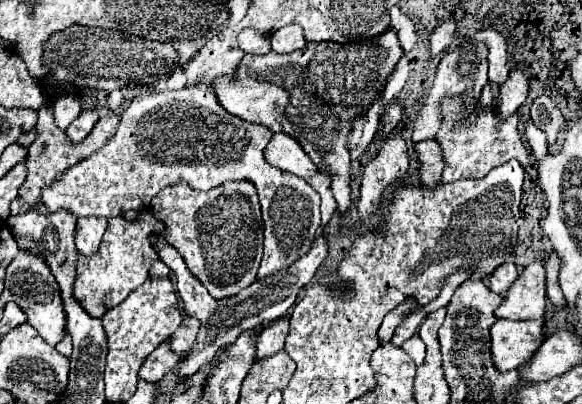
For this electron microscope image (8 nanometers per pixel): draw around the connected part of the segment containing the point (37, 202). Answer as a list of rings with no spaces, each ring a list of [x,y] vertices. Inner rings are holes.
[[[47,102],[45,106],[39,108],[39,122],[37,122],[37,140],[29,146],[29,156],[27,156],[27,178],[19,188],[19,196],[31,206],[31,208],[39,208],[41,206],[41,192],[45,188],[49,188],[49,184],[53,184],[55,180],[59,180],[59,176],[63,172],[67,172],[71,166],[75,166],[77,162],[81,162],[83,158],[87,158],[91,152],[99,150],[101,146],[105,146],[105,142],[109,138],[113,138],[113,132],[117,130],[121,116],[117,112],[105,114],[99,118],[99,122],[95,124],[95,128],[89,132],[89,136],[79,142],[79,144],[71,144],[63,132],[57,128],[55,120],[53,120],[53,102]]]

